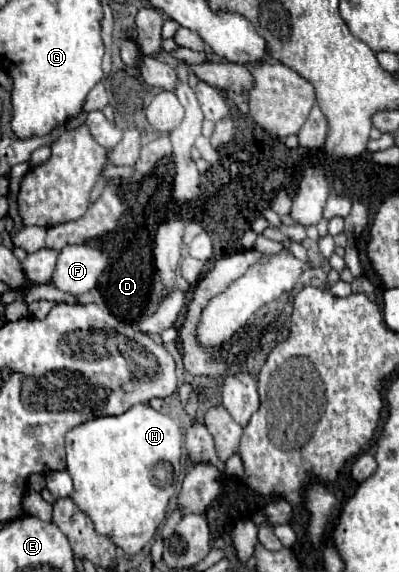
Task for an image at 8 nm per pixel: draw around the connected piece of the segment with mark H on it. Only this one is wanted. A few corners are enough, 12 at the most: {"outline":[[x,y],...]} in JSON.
{"outline":[[149,404],[65,436],[73,502],[125,554],[165,522],[181,430]]}

